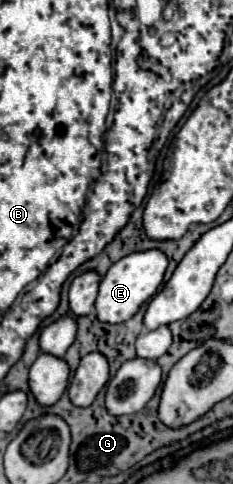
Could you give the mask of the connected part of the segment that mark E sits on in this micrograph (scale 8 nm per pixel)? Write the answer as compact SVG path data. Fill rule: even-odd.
M156 248L128 254L126 258L118 260L114 266L110 266L110 270L106 272L106 276L100 282L100 292L96 298L98 320L106 322L106 324L120 324L120 322L132 318L138 312L140 304L144 300L148 300L162 284L166 266L168 266L166 254Z

